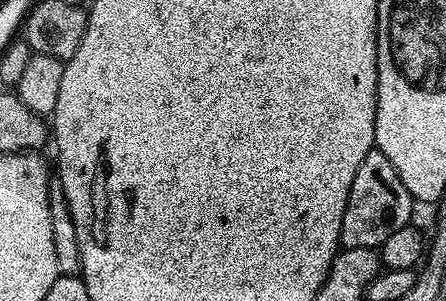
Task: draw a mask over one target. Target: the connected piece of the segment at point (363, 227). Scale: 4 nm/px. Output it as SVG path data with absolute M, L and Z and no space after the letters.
M374 148L366 160L362 160L358 173L354 175L354 184L350 184L350 196L342 216L341 247L345 250L379 248L386 236L391 236L398 232L398 228L413 221L412 206L414 207L412 194L406 192L406 184L402 184L398 172L394 172L394 164L390 164L384 153Z

